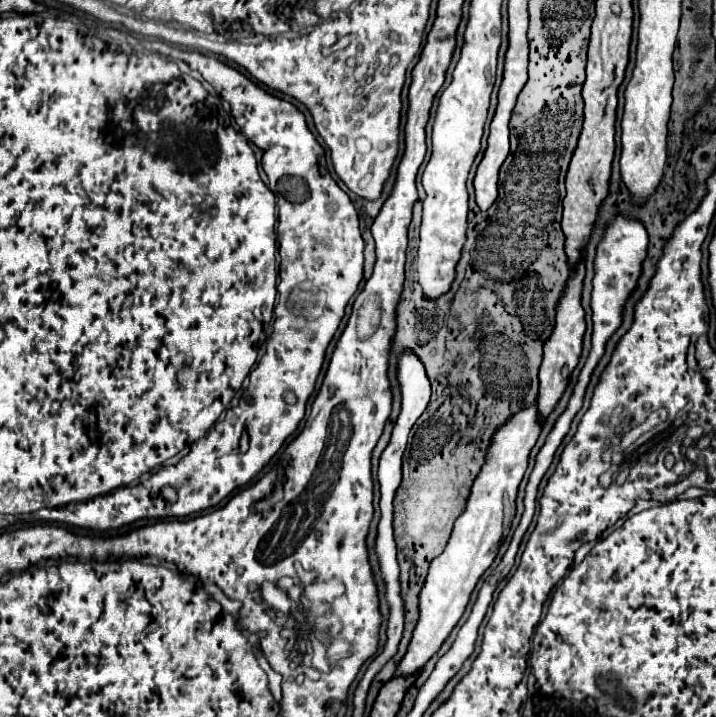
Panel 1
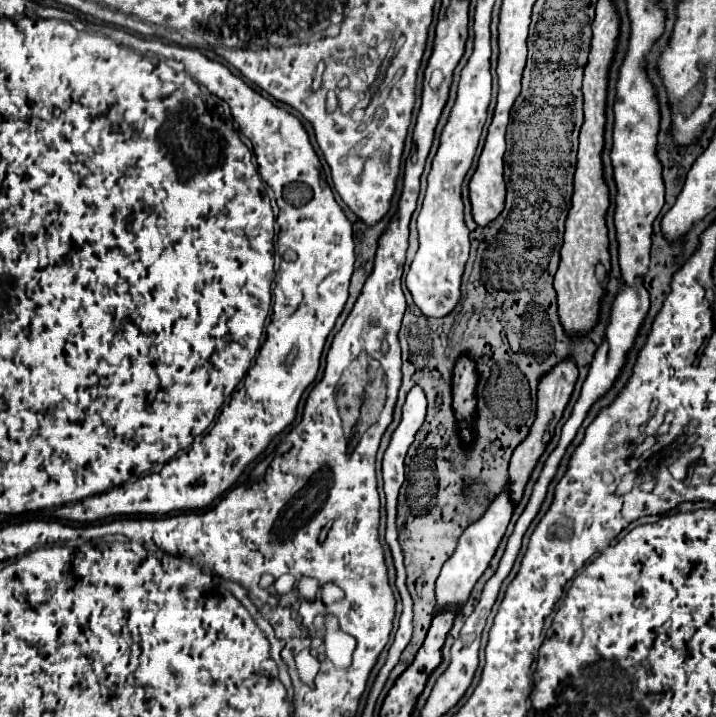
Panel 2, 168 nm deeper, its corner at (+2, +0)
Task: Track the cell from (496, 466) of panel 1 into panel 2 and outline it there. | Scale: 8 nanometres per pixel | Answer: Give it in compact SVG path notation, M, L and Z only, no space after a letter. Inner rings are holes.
M504 489L494 501L492 505L488 507L488 511L484 513L484 517L480 517L476 523L468 525L468 529L462 533L460 541L458 541L458 547L456 547L456 553L446 561L446 565L442 567L440 575L438 575L438 581L436 581L436 613L440 609L446 609L450 605L454 607L462 607L466 603L466 599L470 597L470 591L474 587L474 583L480 579L480 575L486 571L490 559L494 557L504 533L506 533L506 527L510 523L510 517L512 517L512 511L514 511L514 505L508 497L508 489Z

